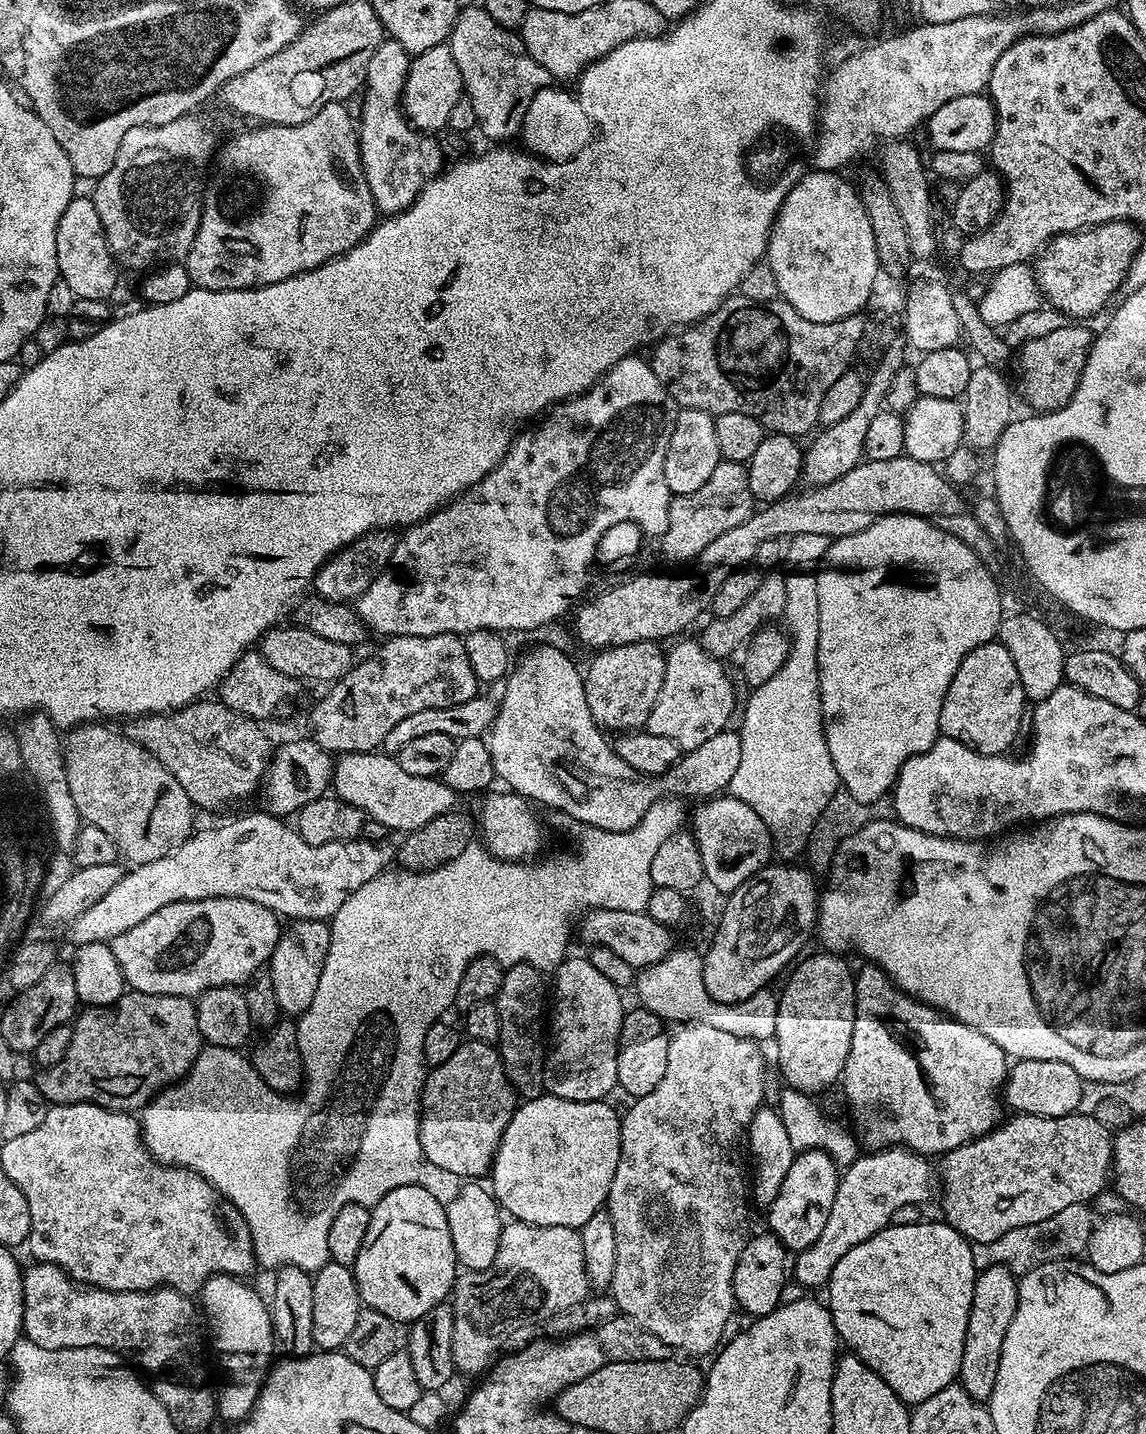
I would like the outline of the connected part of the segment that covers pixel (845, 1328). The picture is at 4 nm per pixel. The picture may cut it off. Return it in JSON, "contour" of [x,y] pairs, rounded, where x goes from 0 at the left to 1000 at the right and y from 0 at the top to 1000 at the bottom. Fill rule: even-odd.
{"contour":[[[819,855],[814,856],[799,856],[797,859],[778,859],[772,858],[767,859],[759,866],[752,866],[735,883],[728,888],[728,894],[724,899],[726,910],[729,914],[729,921],[735,930],[736,942],[750,953],[754,954],[763,961],[766,961],[774,968],[785,976],[791,982],[805,983],[810,982],[817,976],[821,976],[828,973],[837,966],[839,961],[839,950],[843,950],[843,933],[846,933],[846,919],[850,919],[850,908],[852,907],[852,900],[853,897],[853,886],[847,876],[845,865],[838,862],[832,861]]]}

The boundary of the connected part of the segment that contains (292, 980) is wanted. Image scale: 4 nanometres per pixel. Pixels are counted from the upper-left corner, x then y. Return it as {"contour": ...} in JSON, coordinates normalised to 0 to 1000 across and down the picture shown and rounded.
{"contour":[[[259,642],[252,645],[245,649],[244,656],[237,663],[236,680],[245,706],[261,710],[277,691],[277,682],[281,682],[281,674],[288,662],[288,646],[282,642]]]}

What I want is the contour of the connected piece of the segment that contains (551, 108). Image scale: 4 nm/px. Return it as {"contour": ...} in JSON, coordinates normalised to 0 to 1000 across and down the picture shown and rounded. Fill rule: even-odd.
{"contour":[[[479,60],[466,66],[456,80],[454,96],[457,98],[456,103],[470,111],[492,114],[516,100],[518,87],[500,65],[485,61],[489,60]]]}

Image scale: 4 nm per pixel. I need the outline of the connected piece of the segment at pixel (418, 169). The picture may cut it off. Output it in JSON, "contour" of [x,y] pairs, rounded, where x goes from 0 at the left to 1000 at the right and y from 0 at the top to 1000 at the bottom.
{"contour":[[[336,26],[323,40],[316,62],[318,73],[314,81],[312,78],[314,115],[332,149],[353,148],[389,116],[381,96],[362,89],[353,80],[351,65],[357,44],[358,37],[346,28]]]}

